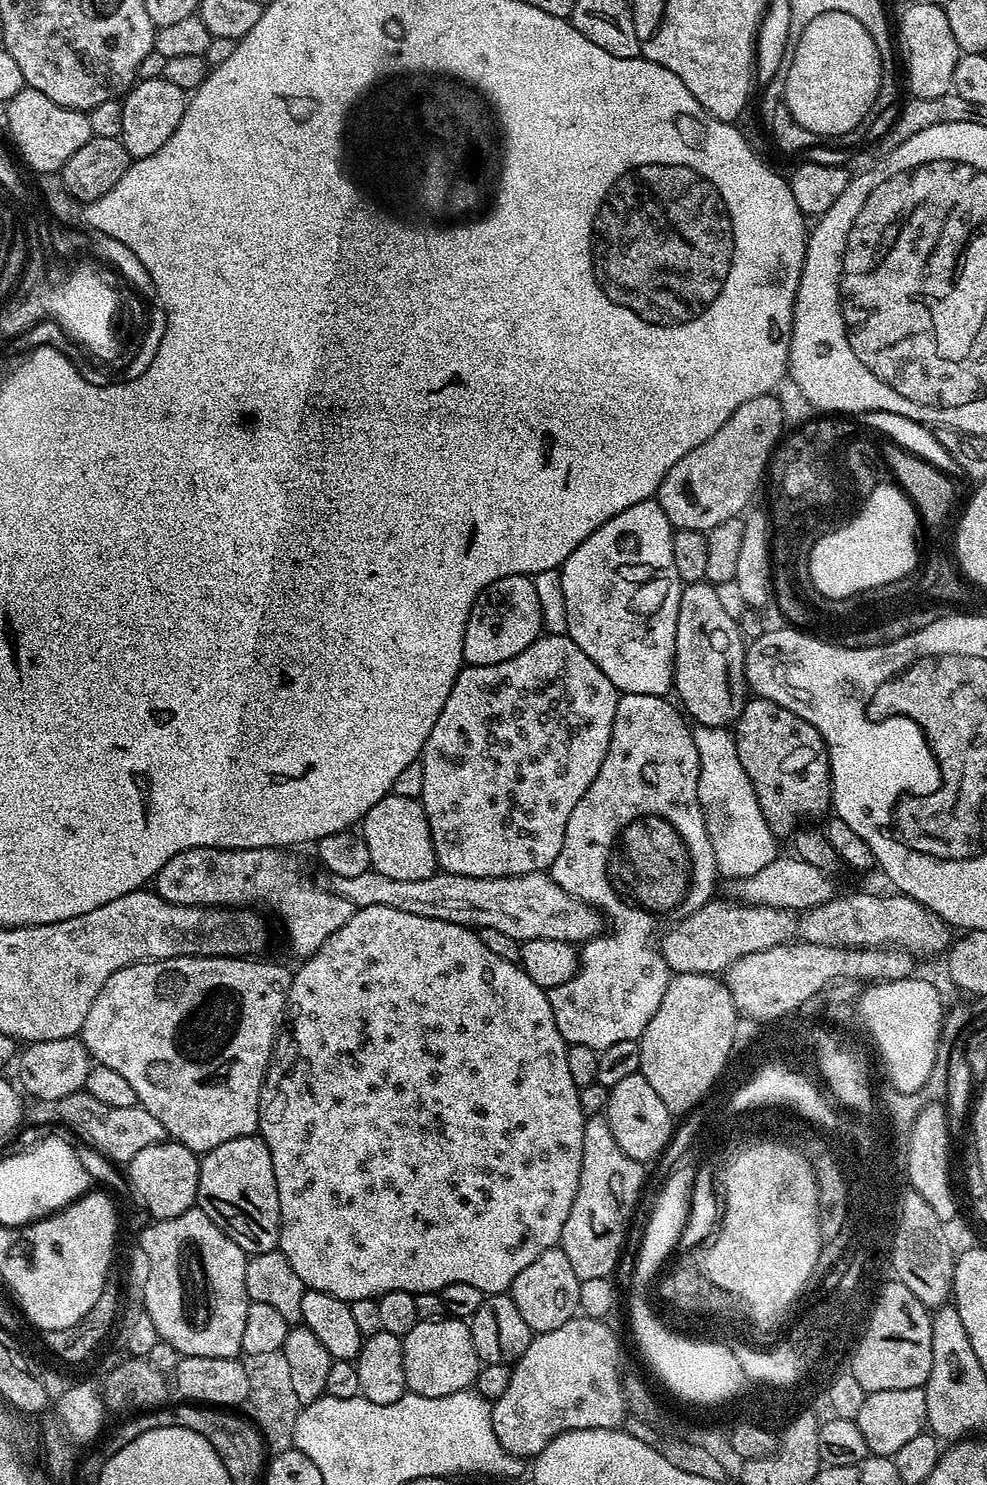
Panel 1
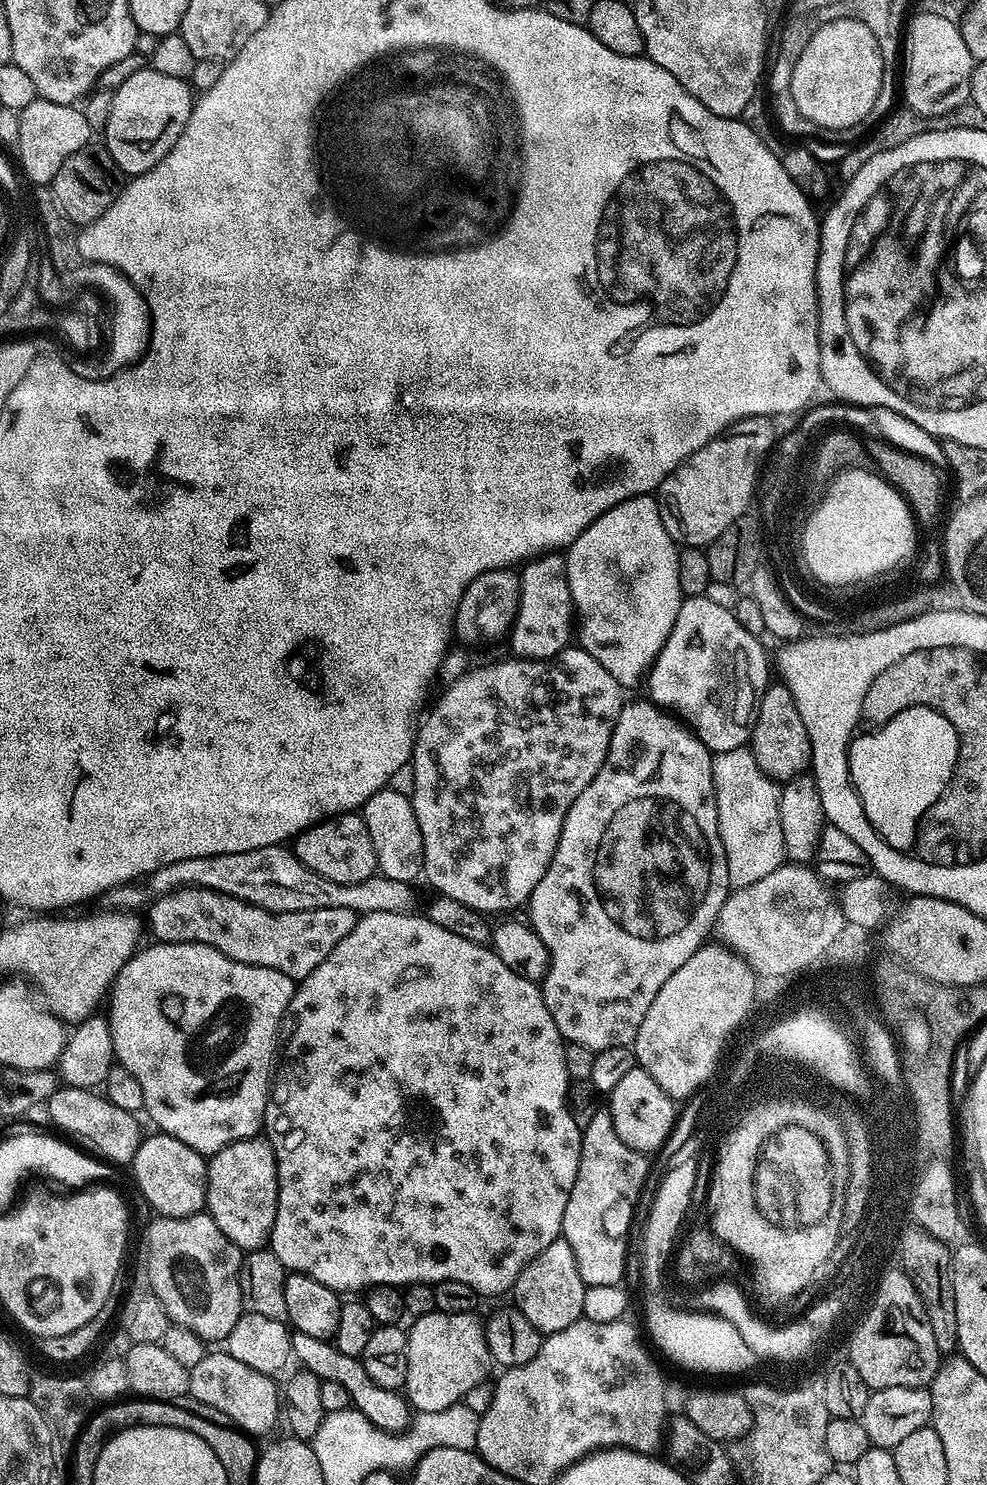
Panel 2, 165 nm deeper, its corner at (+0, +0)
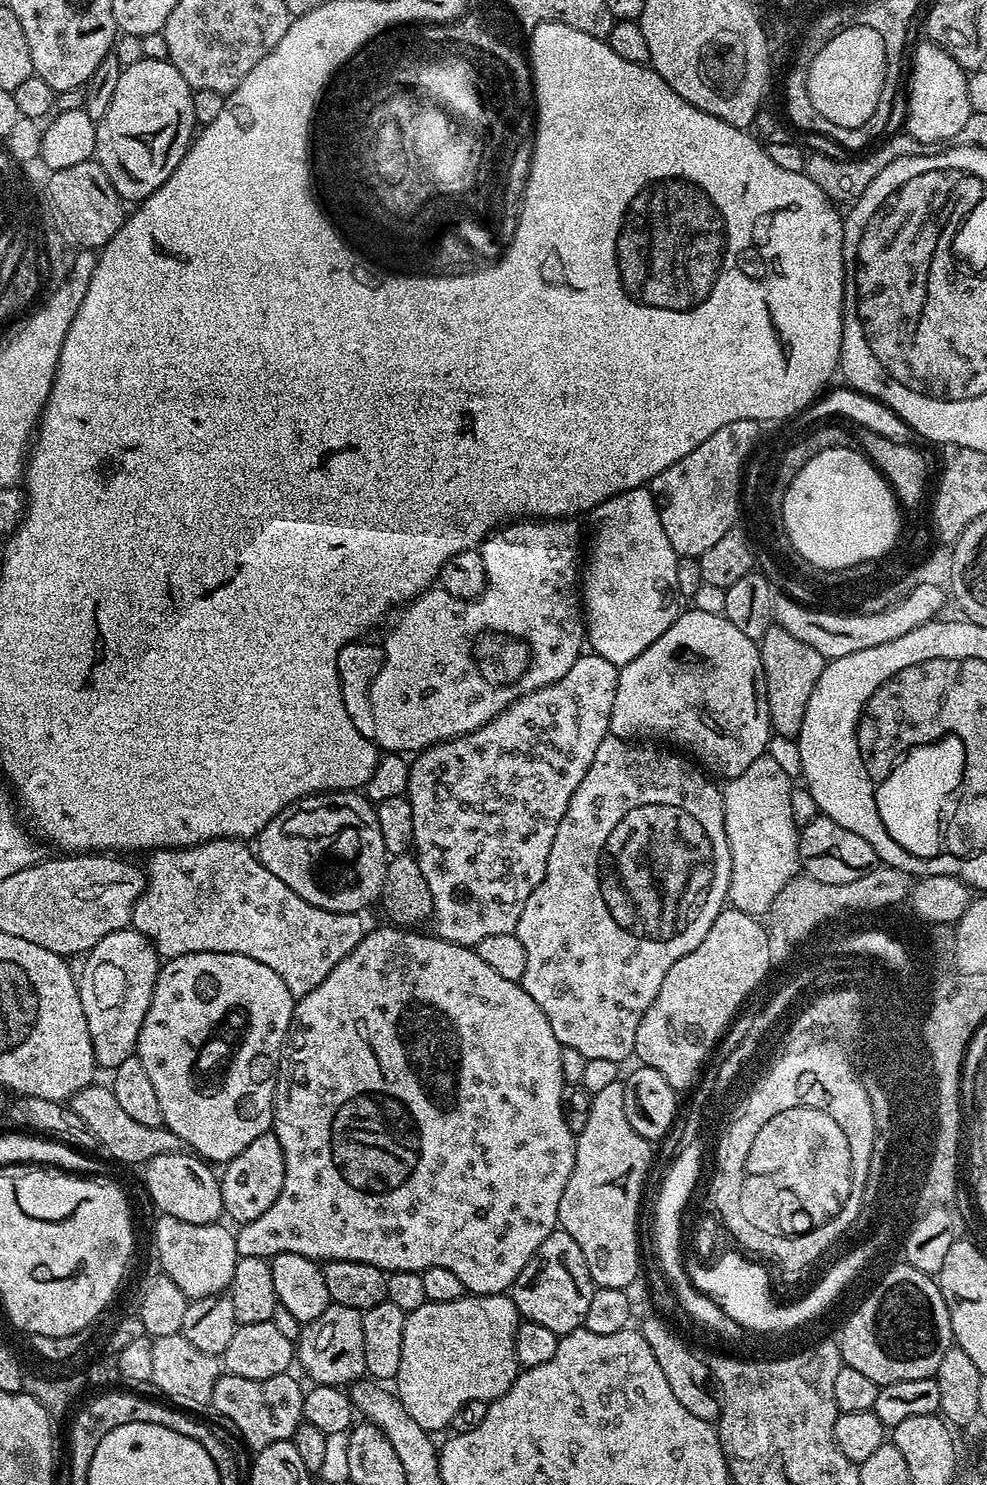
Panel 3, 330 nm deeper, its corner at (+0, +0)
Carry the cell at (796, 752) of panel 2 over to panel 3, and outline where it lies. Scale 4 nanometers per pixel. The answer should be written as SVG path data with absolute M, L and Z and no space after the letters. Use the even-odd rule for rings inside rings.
M773 626L758 642L760 661L764 671L764 693L768 699L768 722L773 733L780 736L799 737L802 730L802 718L806 718L806 706L810 702L810 694L814 694L814 686L822 674L825 658L808 646L794 634Z

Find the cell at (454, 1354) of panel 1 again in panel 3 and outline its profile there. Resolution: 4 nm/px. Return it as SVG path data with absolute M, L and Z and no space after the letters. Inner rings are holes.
M465 1294L454 1302L429 1302L418 1306L418 1310L407 1313L404 1317L404 1329L402 1330L402 1366L398 1366L398 1374L394 1381L394 1392L395 1395L399 1396L402 1406L406 1406L410 1418L414 1418L414 1422L418 1422L418 1426L422 1426L425 1432L431 1434L447 1429L452 1423L454 1414L458 1414L458 1410L462 1406L466 1406L466 1402L474 1402L475 1400L491 1402L497 1400L502 1394L506 1394L506 1390L510 1390L510 1386L516 1381L518 1375L518 1365L514 1354L514 1334L521 1322L520 1311L514 1306L512 1297L508 1294L499 1296Z

